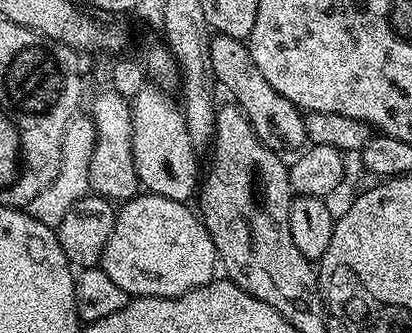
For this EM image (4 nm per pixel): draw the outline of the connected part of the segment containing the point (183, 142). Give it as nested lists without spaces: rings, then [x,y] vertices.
[[[146,86],[131,101],[131,154],[135,158],[138,185],[146,193],[182,202],[192,201],[199,188],[198,149],[187,134],[180,103],[161,88]]]

